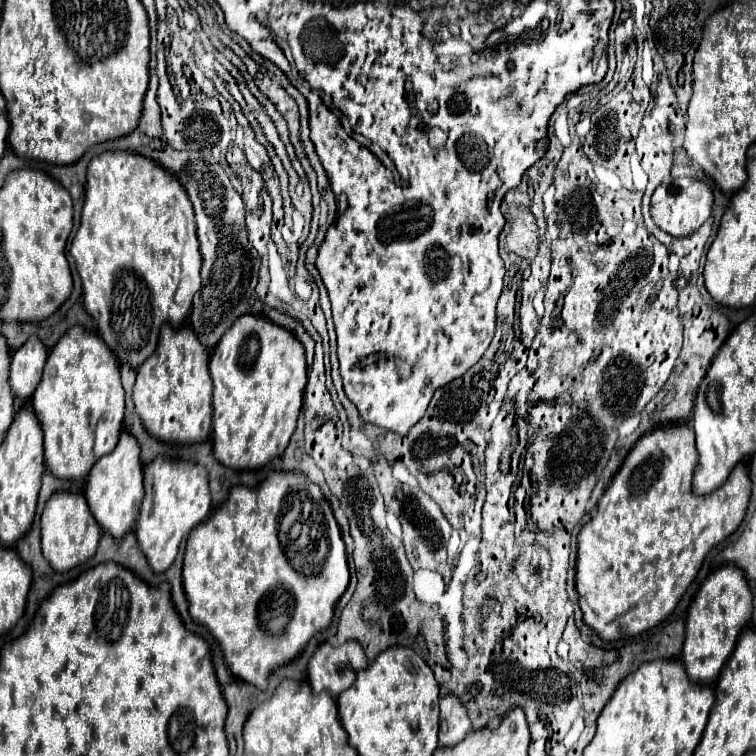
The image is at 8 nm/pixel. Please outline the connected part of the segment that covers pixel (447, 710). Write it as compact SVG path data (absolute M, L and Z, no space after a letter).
M447 694L441 698L441 726L439 726L439 744L443 748L451 748L461 742L471 732L471 720L467 716L465 706L457 696Z

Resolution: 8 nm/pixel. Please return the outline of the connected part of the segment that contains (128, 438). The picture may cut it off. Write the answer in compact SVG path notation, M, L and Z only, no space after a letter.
M123 432L115 450L101 456L95 462L95 466L87 478L85 498L89 502L89 508L93 510L93 516L97 518L99 526L103 528L103 532L111 534L117 542L121 542L123 536L127 532L131 532L137 522L143 494L145 494L145 490L143 490L143 464L139 458L139 446L131 434Z

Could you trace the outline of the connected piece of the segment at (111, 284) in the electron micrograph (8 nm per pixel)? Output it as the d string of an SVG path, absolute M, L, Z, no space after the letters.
M103 152L87 170L85 204L81 226L71 242L71 256L83 282L85 310L95 318L99 336L119 362L141 366L157 348L163 324L181 328L189 316L193 294L201 286L201 252L197 242L195 214L181 182L157 162L131 152Z

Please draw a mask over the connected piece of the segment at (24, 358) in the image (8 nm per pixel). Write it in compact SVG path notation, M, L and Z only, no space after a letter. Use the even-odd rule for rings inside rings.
M31 336L19 350L11 354L9 382L21 400L29 400L37 384L41 382L43 366L47 362L47 348L37 336Z

